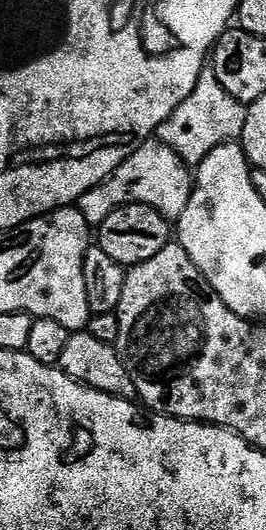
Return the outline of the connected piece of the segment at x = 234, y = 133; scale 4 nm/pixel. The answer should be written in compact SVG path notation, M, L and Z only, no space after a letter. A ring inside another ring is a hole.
M206 68L198 76L198 84L194 84L194 92L170 112L168 119L156 129L155 137L162 144L166 144L189 167L199 166L214 148L218 148L227 142L235 142L242 136L242 128L246 128L246 116L248 106L239 102L222 84L218 84L218 76L214 76L211 68Z

